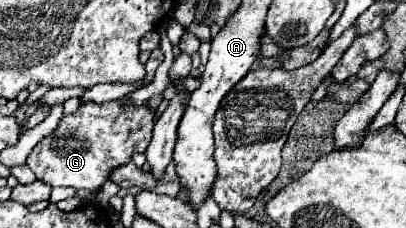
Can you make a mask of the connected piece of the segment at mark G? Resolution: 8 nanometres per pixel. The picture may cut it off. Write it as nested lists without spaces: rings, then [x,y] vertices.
[[[127,97],[117,101],[107,101],[107,103],[81,103],[75,113],[65,115],[59,121],[57,129],[51,135],[47,135],[47,139],[39,141],[33,147],[27,163],[29,163],[29,169],[35,173],[35,177],[41,179],[43,183],[49,183],[51,187],[99,191],[115,167],[129,163],[135,153],[145,153],[151,141],[153,125],[155,125],[155,111],[151,111],[147,103],[143,107],[135,107],[135,103],[127,103]]]

